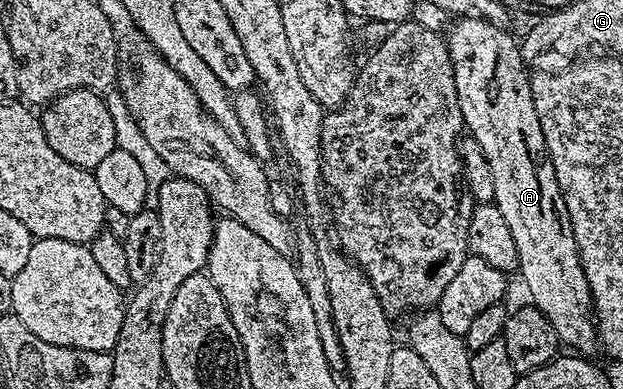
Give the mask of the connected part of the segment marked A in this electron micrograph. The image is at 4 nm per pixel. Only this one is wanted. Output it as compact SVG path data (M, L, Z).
M459 17L449 26L448 44L450 58L456 79L456 95L460 99L462 124L469 136L484 147L488 155L488 167L492 167L494 184L493 204L500 212L512 231L512 239L518 252L517 272L522 273L522 281L530 292L529 300L552 323L559 342L571 345L578 355L594 355L599 352L598 327L594 320L594 300L588 287L582 260L576 247L576 235L572 235L572 223L568 219L568 207L556 183L556 171L548 155L548 143L544 143L544 131L536 115L536 103L530 90L531 74L526 73L527 62L522 60L519 42L510 33L505 33L502 25L494 25L483 17Z

